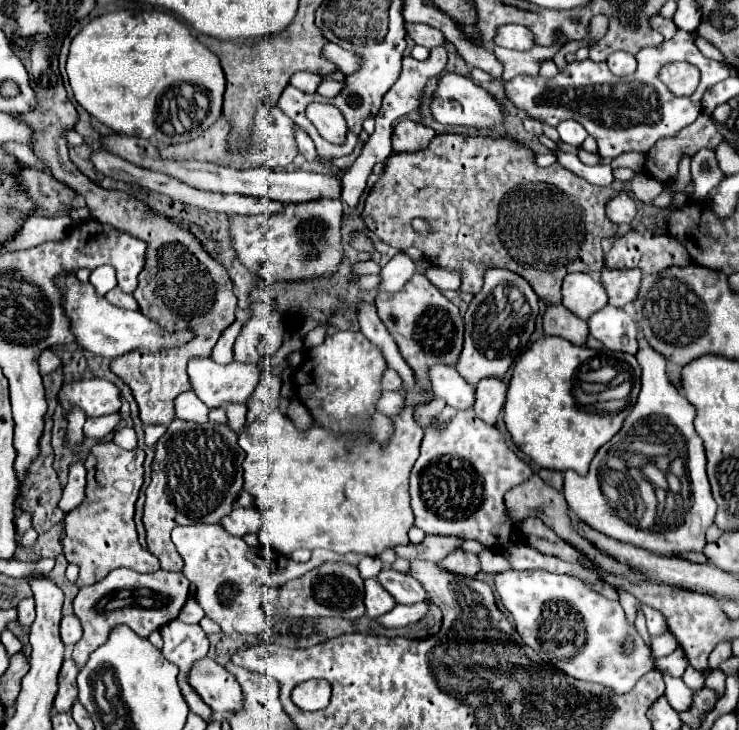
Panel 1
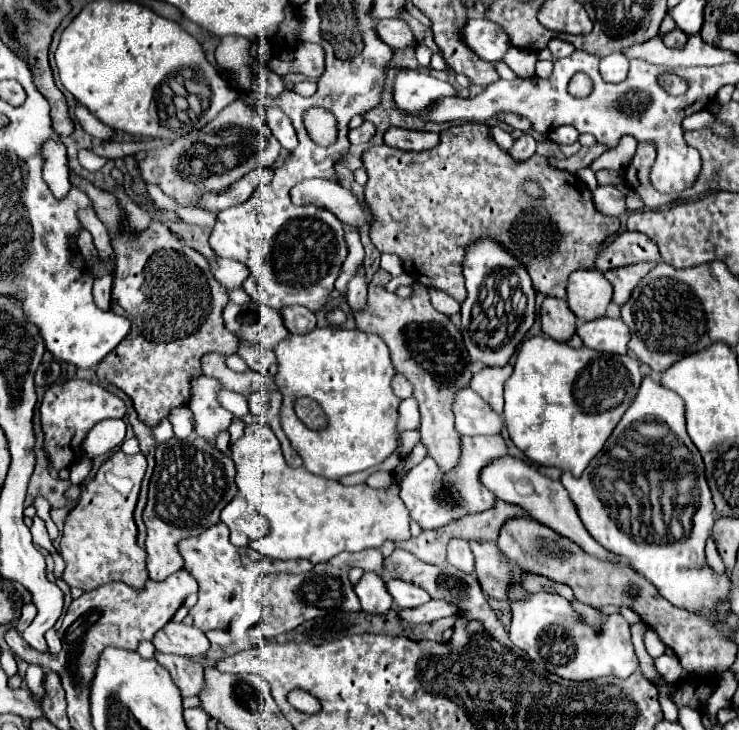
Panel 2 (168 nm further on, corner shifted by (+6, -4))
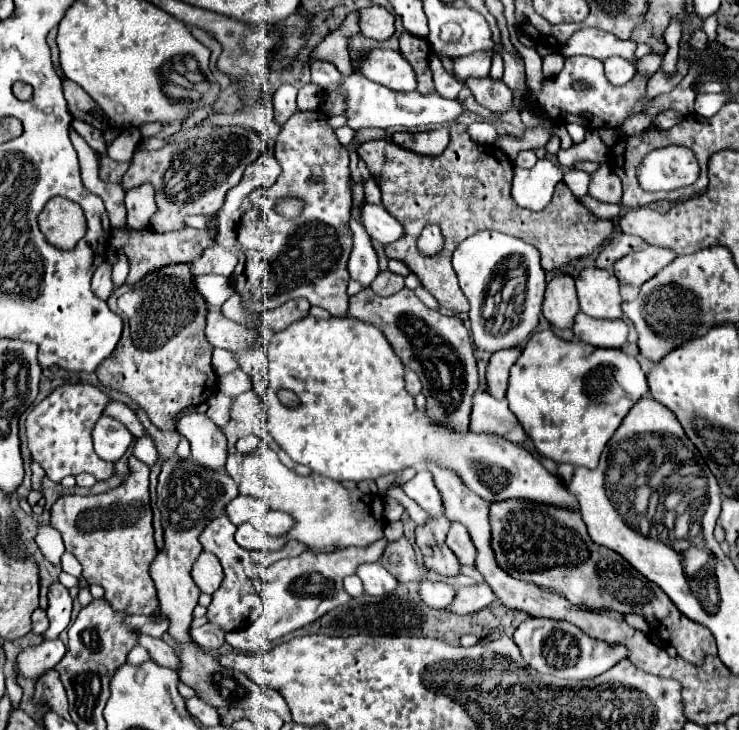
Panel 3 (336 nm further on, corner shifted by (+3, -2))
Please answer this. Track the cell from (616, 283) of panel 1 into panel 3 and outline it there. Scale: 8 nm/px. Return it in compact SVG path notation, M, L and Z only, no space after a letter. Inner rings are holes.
M647 246L643 252L631 252L631 256L625 256L613 268L621 286L625 284L641 286L651 276L655 276L661 268L665 268L673 258L675 254L667 252L665 248Z

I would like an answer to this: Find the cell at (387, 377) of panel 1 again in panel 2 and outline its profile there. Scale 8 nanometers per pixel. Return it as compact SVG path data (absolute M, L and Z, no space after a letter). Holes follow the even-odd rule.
M396 374L396 376L394 376L392 388L394 388L394 394L396 394L398 398L410 398L410 396L412 396L412 384L410 384L406 378L402 378L402 374Z

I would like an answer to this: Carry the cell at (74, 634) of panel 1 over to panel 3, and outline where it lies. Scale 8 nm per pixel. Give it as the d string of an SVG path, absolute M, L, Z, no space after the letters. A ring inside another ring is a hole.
M45 640L39 646L29 646L19 654L19 672L25 678L39 678L51 670L65 654L65 644L57 640Z

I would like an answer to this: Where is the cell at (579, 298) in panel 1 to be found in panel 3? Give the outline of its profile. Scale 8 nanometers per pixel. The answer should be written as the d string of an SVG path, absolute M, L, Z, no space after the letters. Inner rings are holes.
M583 268L575 278L575 286L581 312L593 318L621 318L619 280L611 270Z

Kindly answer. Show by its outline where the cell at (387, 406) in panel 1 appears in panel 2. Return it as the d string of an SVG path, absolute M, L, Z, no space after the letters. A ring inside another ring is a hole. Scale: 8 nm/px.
M408 398L398 408L398 432L418 430L420 426L420 410L414 398Z

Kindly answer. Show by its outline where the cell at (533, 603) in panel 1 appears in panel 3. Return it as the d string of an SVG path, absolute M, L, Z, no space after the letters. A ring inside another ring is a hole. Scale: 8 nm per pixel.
M527 618L517 626L513 640L529 666L541 674L551 674L565 680L595 678L629 656L629 648L625 644L607 644L603 640L595 640L569 622L549 618Z

